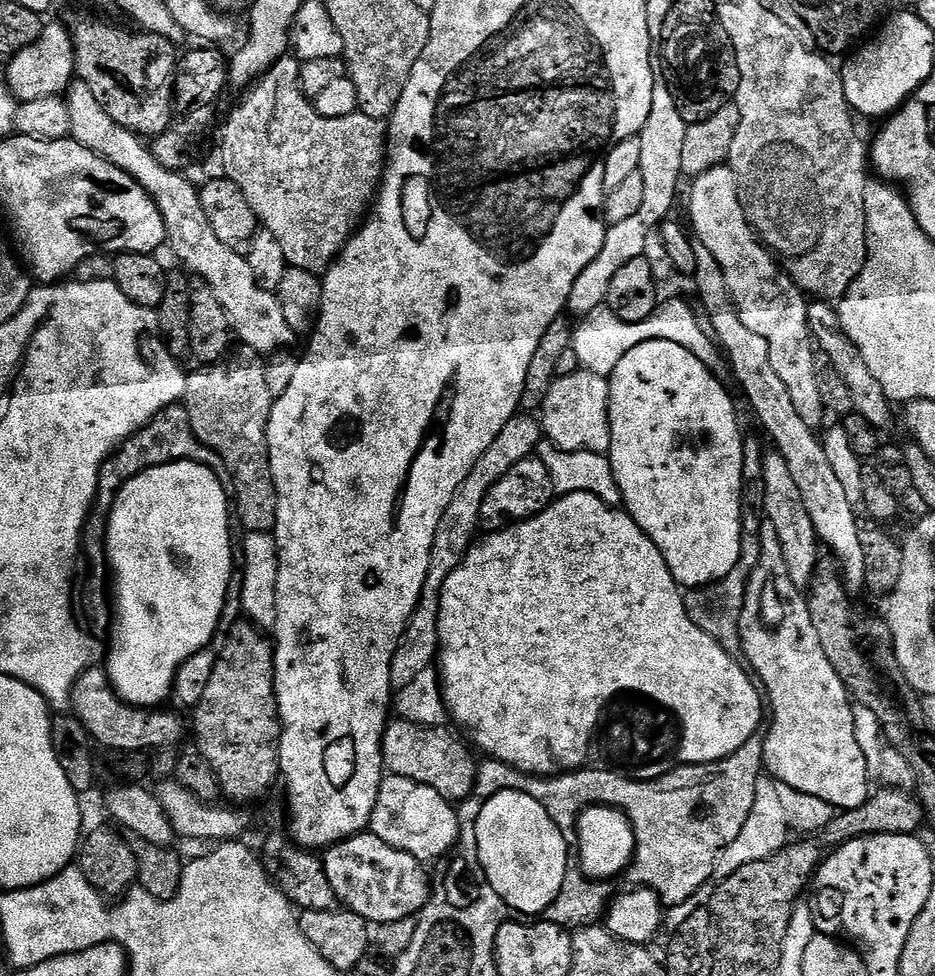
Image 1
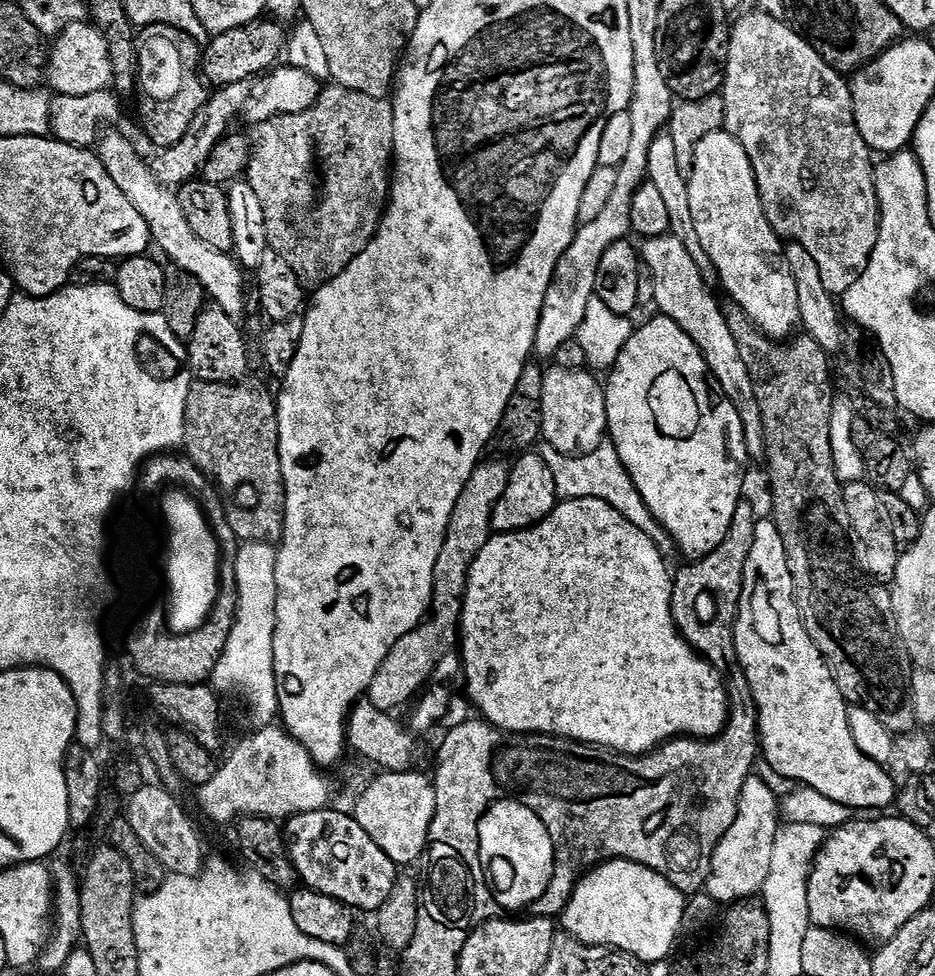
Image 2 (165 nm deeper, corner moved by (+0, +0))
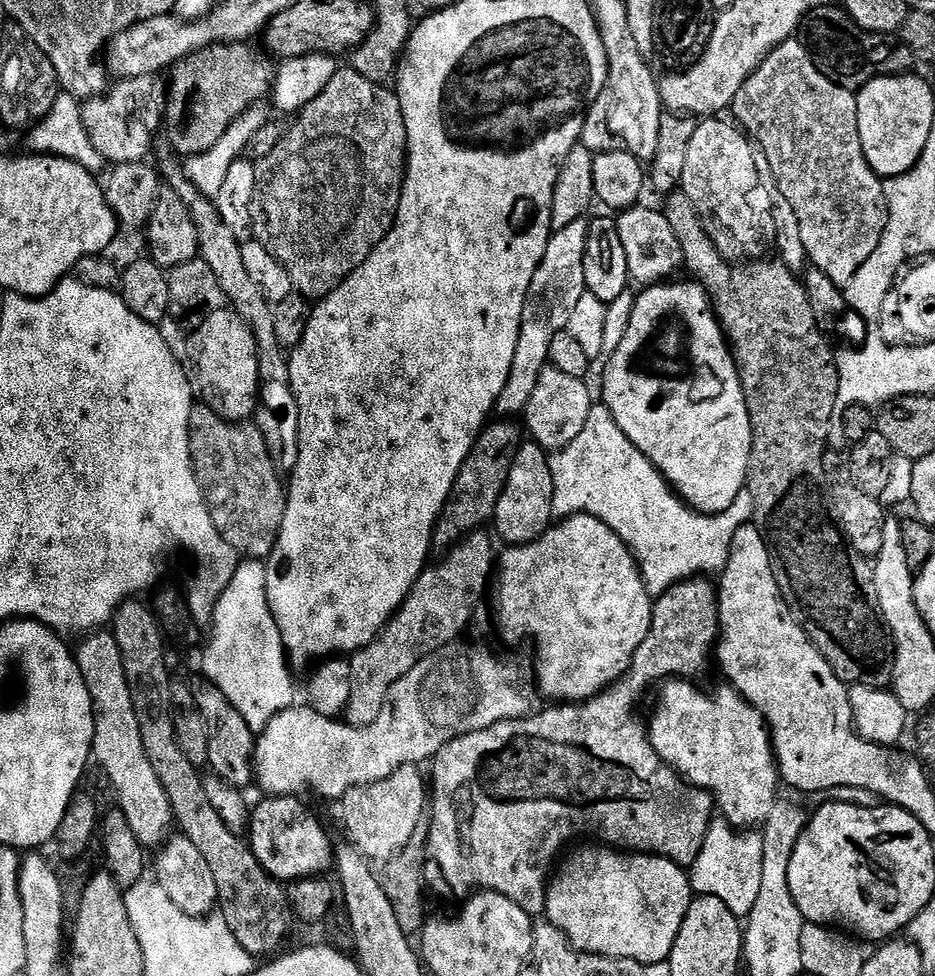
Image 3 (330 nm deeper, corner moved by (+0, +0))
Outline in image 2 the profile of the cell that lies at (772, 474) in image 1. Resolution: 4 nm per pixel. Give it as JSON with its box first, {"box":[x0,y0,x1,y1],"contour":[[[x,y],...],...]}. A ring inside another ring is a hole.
{"box":[638,235,764,462],"contour":[[[674,235],[659,236],[644,240],[638,251],[646,271],[654,278],[654,304],[659,315],[670,318],[690,334],[694,346],[706,358],[706,366],[712,371],[716,385],[722,394],[738,410],[738,418],[742,418],[742,430],[746,438],[746,450],[753,461],[760,462],[764,458],[764,431],[762,430],[762,410],[758,406],[758,397],[754,394],[754,382],[750,382],[750,374],[742,363],[742,354],[738,351],[738,342],[734,342],[734,334],[730,334],[730,326],[726,326],[724,308],[716,301],[713,289],[702,278],[702,270],[698,270],[698,262],[690,258],[690,250],[678,242]]]}

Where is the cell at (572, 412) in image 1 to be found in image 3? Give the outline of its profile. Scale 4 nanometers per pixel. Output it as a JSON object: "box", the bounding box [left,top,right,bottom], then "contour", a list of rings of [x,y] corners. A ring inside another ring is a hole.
{"box":[522,366,594,453],"contour":[[[549,366],[542,370],[538,386],[534,386],[534,394],[522,413],[522,424],[527,435],[549,453],[570,446],[570,442],[582,434],[582,426],[586,426],[594,403],[584,383],[581,377],[562,374],[562,370]]]}

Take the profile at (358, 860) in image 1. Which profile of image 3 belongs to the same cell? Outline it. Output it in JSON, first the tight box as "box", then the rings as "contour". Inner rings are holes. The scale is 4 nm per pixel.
{"box":[247,796,334,882],"contour":[[[273,796],[264,798],[250,812],[247,843],[261,866],[281,882],[324,876],[334,864],[334,843],[323,822],[302,801],[295,796]]]}

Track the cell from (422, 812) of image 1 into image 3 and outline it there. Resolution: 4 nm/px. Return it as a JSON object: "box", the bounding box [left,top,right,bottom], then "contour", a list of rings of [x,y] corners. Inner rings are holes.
{"box":[342,764,426,862],"contour":[[[407,764],[390,778],[382,778],[373,784],[362,784],[350,790],[342,798],[344,804],[344,828],[348,831],[347,839],[369,861],[387,862],[397,856],[414,830],[426,816],[426,776],[414,764]]]}

